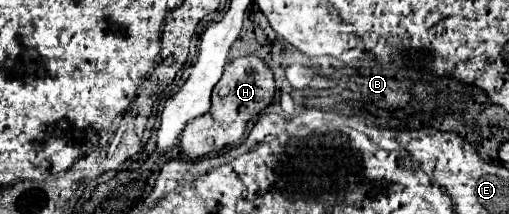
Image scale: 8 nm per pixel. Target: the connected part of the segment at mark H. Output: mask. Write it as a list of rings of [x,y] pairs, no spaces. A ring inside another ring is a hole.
[[[246,56],[228,62],[220,82],[214,86],[212,108],[184,128],[180,152],[186,158],[196,160],[208,154],[216,154],[230,144],[238,144],[246,132],[248,122],[256,114],[260,114],[270,102],[272,102],[272,70],[260,58]]]

